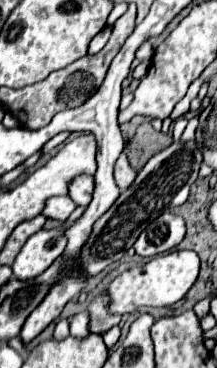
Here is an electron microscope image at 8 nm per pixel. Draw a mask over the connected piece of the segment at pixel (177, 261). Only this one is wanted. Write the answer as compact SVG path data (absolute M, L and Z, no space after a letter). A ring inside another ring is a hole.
M174 250L170 254L152 258L144 266L134 266L126 272L122 272L118 278L114 278L112 284L112 302L110 310L116 314L130 314L142 306L152 306L152 308L164 308L164 306L174 306L184 298L184 294L190 290L190 286L196 282L200 270L200 260L198 254L192 250Z

